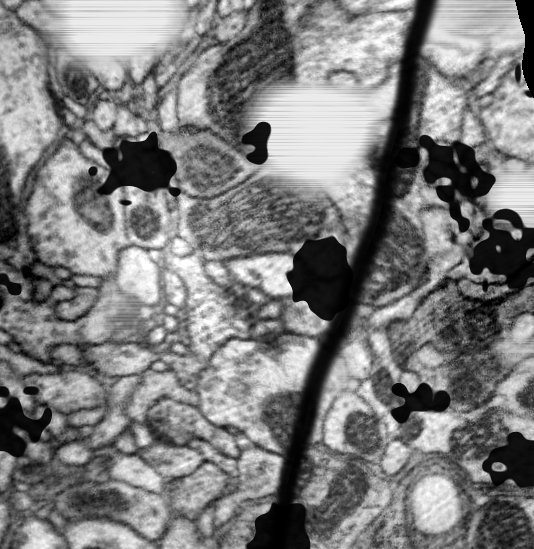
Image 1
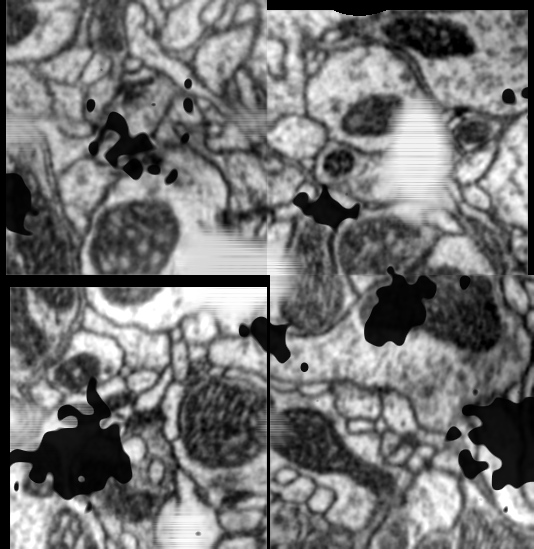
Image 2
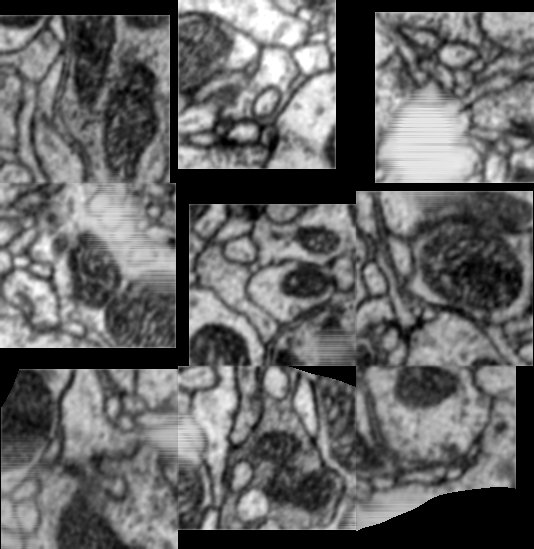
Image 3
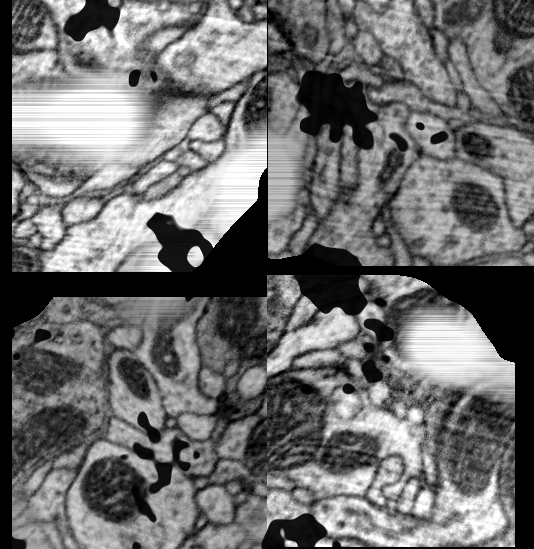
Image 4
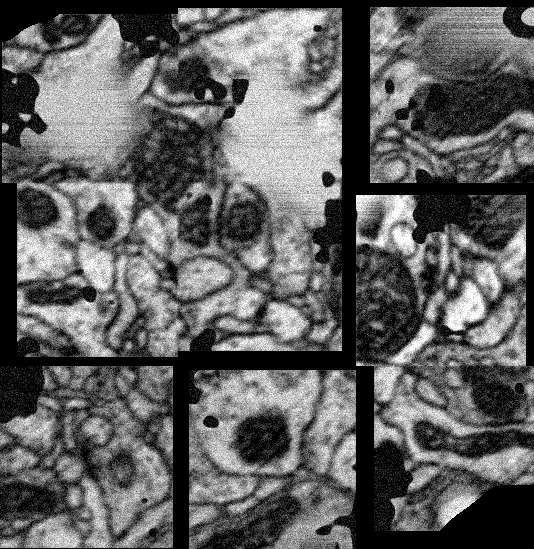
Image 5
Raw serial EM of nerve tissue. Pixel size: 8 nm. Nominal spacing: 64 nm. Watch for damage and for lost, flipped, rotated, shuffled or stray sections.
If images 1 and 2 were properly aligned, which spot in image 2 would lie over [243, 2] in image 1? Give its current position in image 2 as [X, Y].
[533, 311]

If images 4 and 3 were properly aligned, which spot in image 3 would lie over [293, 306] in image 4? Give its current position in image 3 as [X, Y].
[259, 429]

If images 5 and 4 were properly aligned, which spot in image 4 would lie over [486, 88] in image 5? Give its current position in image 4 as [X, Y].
[505, 420]

